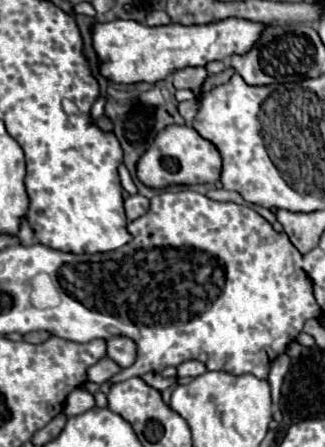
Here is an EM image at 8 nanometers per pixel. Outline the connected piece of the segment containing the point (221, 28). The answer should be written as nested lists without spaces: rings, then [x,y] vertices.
[[[229,17],[207,25],[161,25],[147,27],[137,21],[115,19],[109,23],[97,23],[93,27],[93,47],[101,61],[101,75],[115,83],[157,83],[167,79],[177,69],[185,67],[205,67],[209,61],[245,55],[259,41],[267,23],[257,23],[249,19]]]

